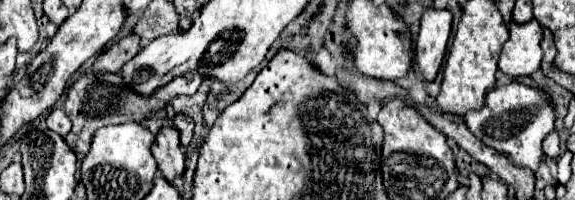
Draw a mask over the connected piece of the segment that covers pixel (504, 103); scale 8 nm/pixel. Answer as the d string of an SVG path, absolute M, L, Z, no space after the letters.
M511 82L507 86L491 88L491 92L487 92L483 108L467 112L467 116L463 116L463 122L477 136L477 140L507 156L515 166L537 172L539 162L543 158L541 142L547 132L555 128L555 108L547 104L545 94L537 88Z

